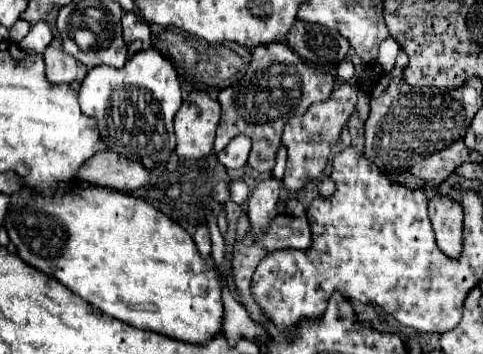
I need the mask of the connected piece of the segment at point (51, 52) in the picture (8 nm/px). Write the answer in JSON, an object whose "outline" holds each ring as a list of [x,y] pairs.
{"outline":[[[48,46],[44,52],[44,62],[50,84],[70,84],[76,80],[76,60],[58,46]]]}

